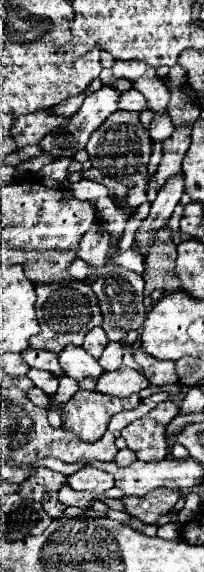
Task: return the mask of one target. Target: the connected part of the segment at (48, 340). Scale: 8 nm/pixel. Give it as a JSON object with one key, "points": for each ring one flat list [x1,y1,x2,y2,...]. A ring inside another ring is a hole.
{"points":[[77,281,75,289,57,289,57,285,51,283,51,301,49,301,47,293,49,293,47,285,37,285,39,301,37,301,35,309,37,309,37,319,39,319,41,331,35,337,31,337,31,341,29,341,29,345,33,349,45,349,51,353,59,353,67,345,83,345,83,337,87,335,87,331,103,323,103,315,97,305,97,297,87,283]]}

